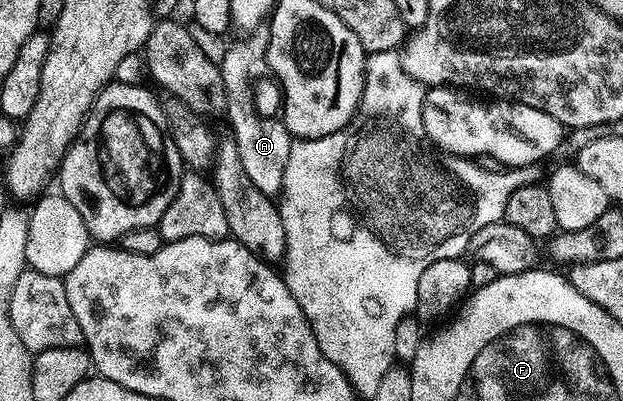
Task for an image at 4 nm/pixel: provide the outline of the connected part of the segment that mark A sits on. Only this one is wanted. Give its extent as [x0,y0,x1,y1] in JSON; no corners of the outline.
[219,31,294,199]

